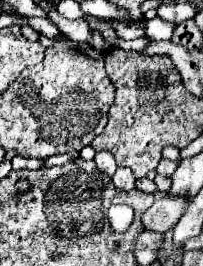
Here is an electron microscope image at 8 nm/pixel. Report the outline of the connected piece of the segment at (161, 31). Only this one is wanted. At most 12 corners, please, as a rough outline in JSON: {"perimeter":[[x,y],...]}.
{"perimeter":[[159,17],[139,21],[147,27],[147,37],[167,39],[175,29],[173,23]]}

